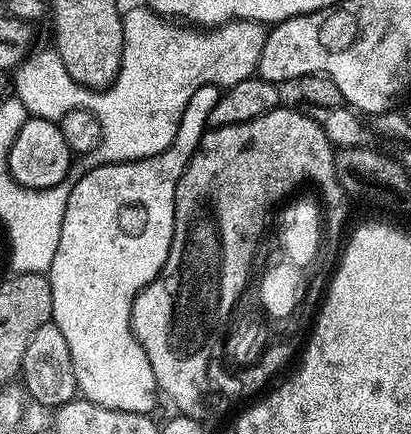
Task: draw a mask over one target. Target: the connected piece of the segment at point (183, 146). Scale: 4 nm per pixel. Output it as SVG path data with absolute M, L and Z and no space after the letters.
M214 84L198 86L190 102L186 102L186 110L182 110L174 142L170 142L170 146L157 156L127 160L121 164L97 163L97 168L90 169L80 181L77 179L70 190L58 250L54 250L54 262L46 273L52 291L51 323L62 330L62 338L66 338L66 346L70 346L79 395L98 406L123 412L155 413L158 397L156 379L150 358L146 358L146 350L142 350L132 332L132 303L136 301L137 294L159 274L170 254L176 187L190 158L200 149L202 138L209 129L210 110L214 110L220 93L221 89Z

